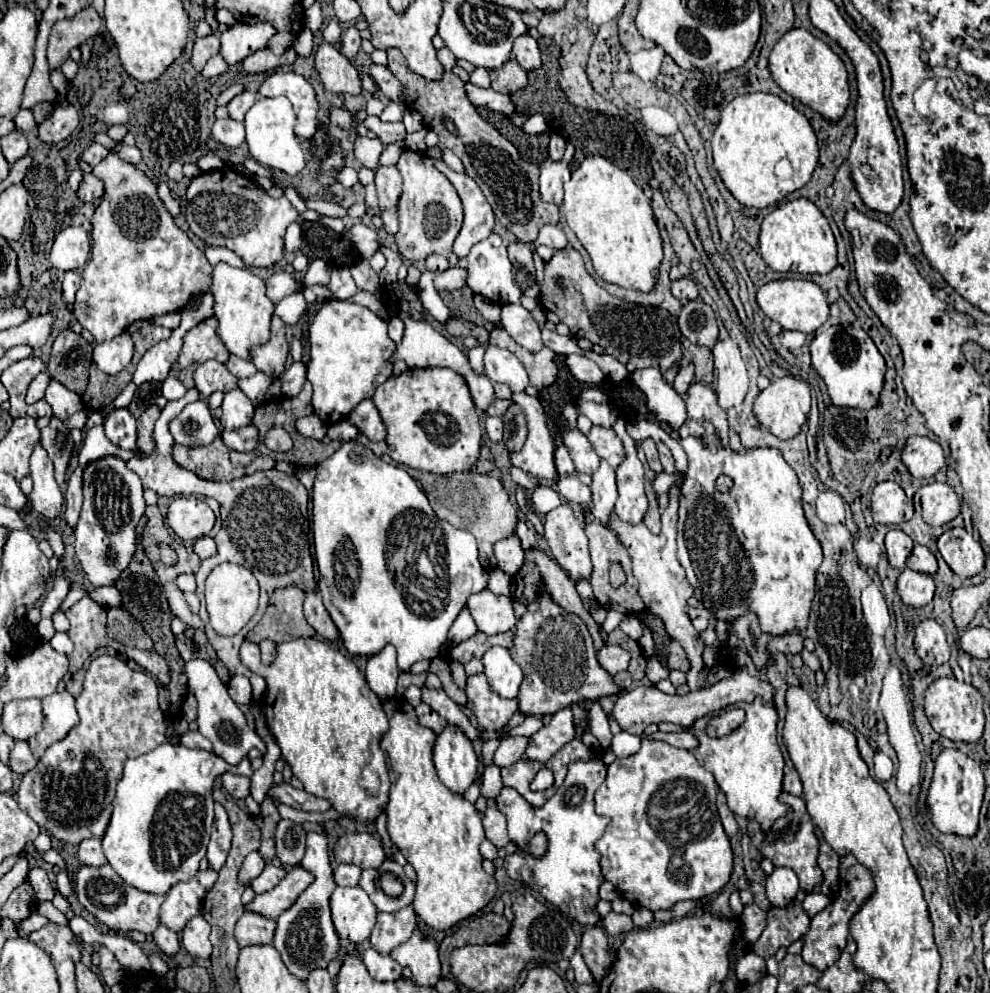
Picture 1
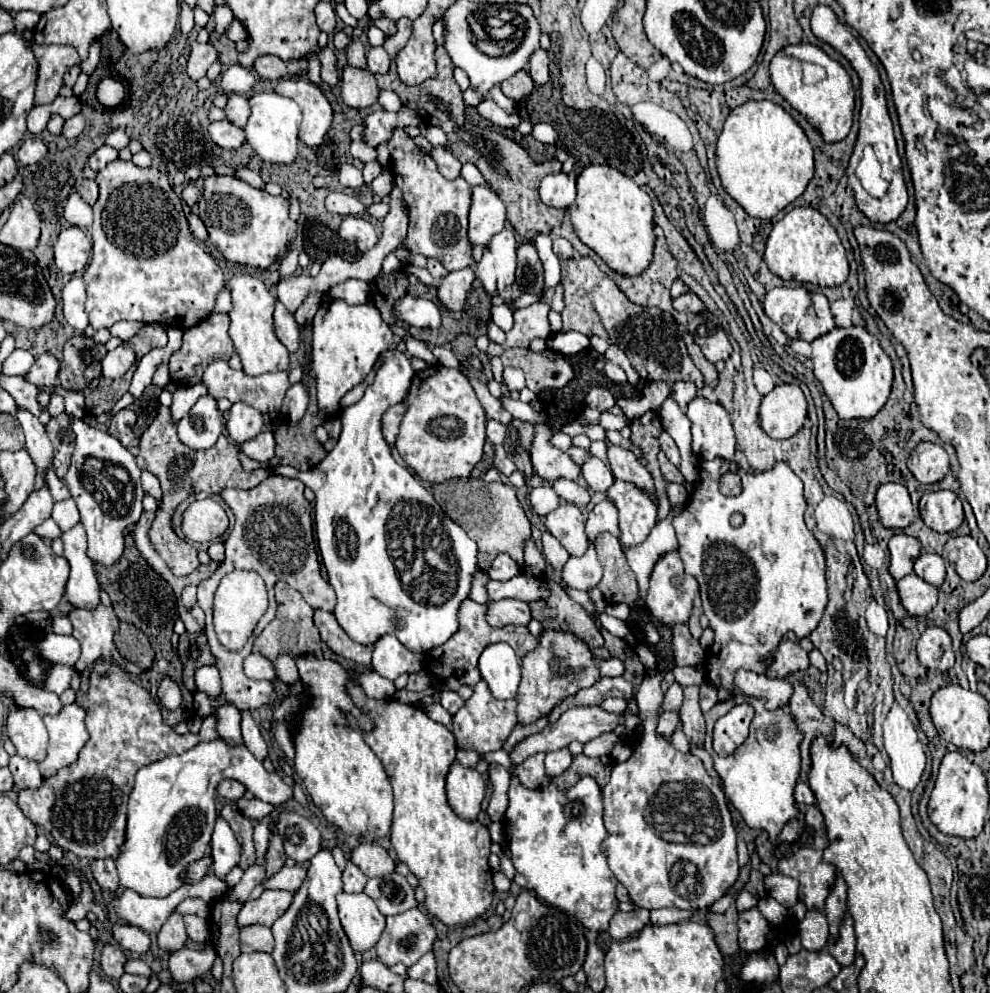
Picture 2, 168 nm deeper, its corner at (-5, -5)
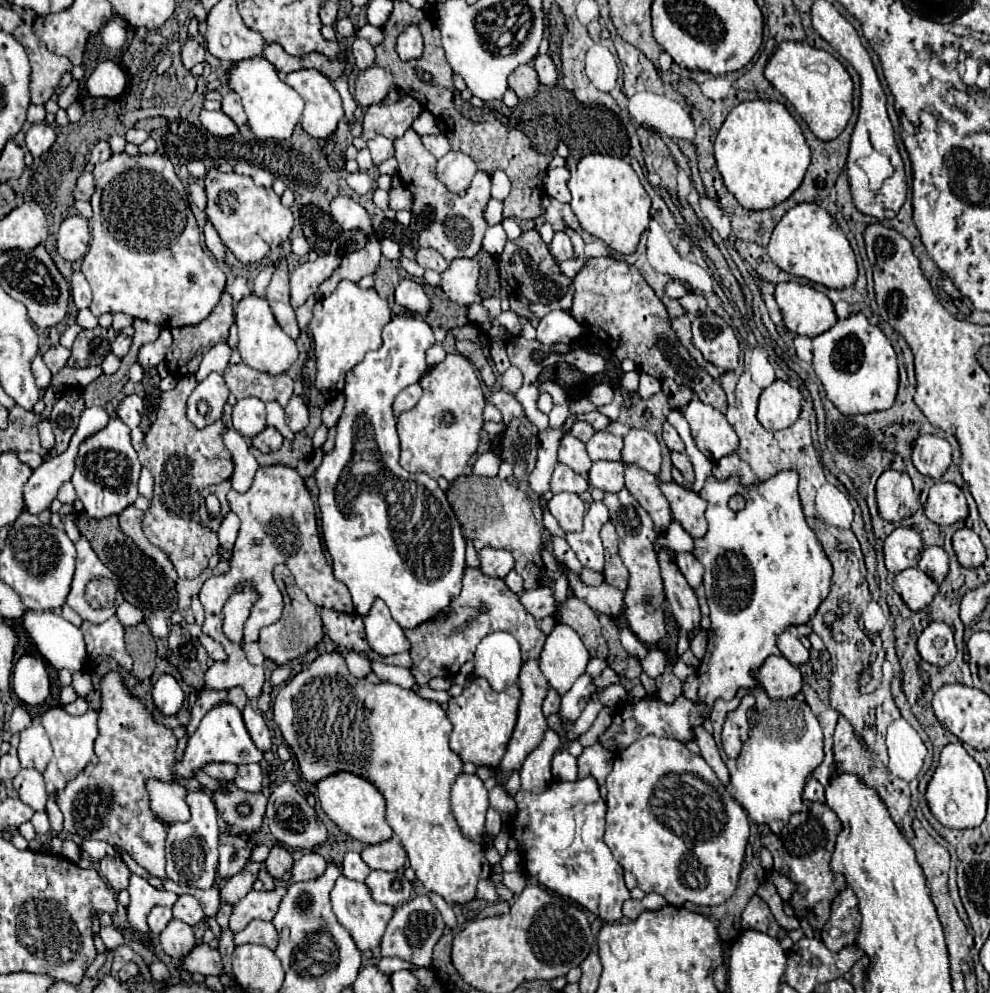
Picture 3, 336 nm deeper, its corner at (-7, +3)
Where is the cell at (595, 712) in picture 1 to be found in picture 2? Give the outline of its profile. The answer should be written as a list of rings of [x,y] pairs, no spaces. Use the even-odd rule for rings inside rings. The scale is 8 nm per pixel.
[[[610,697],[605,699],[605,701],[600,704],[600,707],[608,712],[621,713],[627,708],[627,701]]]

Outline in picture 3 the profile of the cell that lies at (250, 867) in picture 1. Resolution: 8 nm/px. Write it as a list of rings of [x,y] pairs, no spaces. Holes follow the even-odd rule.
[[[241,871],[241,873],[233,875],[225,883],[225,887],[221,889],[221,901],[229,903],[229,905],[235,905],[239,899],[243,899],[251,891],[253,881],[255,881],[255,875],[249,873],[249,871]]]

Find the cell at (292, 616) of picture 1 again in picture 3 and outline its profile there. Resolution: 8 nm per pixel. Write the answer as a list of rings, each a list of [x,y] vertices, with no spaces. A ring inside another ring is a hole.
[[[277,565],[273,571],[275,583],[281,589],[283,601],[285,601],[285,609],[283,609],[283,617],[269,625],[263,627],[259,633],[259,645],[261,651],[267,659],[275,661],[277,665],[285,665],[291,659],[297,659],[301,655],[305,655],[309,649],[313,649],[317,643],[321,643],[323,639],[323,625],[321,625],[321,617],[317,613],[317,607],[307,599],[307,595],[297,587],[297,583],[293,581],[293,575],[289,573],[289,569],[285,565]]]

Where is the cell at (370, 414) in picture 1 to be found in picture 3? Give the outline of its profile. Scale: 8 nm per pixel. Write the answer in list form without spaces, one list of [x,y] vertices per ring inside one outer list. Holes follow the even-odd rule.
[[[419,383],[405,387],[405,389],[395,397],[395,403],[393,403],[393,415],[395,415],[395,419],[397,419],[403,411],[413,409],[413,407],[417,405],[419,397],[421,397],[421,387],[419,387]]]

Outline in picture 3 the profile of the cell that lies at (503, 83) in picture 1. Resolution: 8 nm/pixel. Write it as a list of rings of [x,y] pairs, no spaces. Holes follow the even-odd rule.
[[[521,65],[517,67],[511,75],[509,75],[509,87],[517,93],[519,99],[527,99],[531,97],[537,87],[539,87],[539,79],[537,73],[531,65]]]

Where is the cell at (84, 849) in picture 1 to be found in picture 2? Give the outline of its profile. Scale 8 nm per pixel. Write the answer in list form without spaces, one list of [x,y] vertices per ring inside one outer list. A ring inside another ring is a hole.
[[[97,859],[91,863],[91,871],[95,881],[99,883],[99,887],[103,891],[115,893],[119,887],[119,875],[117,875],[117,867],[113,859]]]

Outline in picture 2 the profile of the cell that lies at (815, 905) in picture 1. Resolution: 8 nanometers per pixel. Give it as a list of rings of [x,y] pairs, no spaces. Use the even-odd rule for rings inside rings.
[[[809,911],[805,919],[799,923],[799,937],[805,949],[809,951],[823,949],[829,939],[829,927],[825,915],[819,911]]]

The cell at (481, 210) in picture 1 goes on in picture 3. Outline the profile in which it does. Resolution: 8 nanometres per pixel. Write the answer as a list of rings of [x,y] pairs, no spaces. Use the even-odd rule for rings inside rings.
[[[489,199],[485,211],[483,211],[483,217],[487,221],[487,225],[497,225],[503,221],[503,201],[499,199]]]

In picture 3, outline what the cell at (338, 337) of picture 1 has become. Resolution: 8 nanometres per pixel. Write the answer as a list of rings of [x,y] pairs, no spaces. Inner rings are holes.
[[[341,281],[339,287],[313,307],[309,329],[313,333],[313,353],[317,363],[317,389],[325,399],[333,399],[343,391],[345,373],[363,361],[367,351],[381,347],[381,329],[393,319],[387,301],[375,289],[359,289],[357,283]]]

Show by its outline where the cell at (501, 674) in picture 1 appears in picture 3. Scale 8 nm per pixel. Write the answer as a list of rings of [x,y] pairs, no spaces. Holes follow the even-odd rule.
[[[507,631],[487,635],[475,651],[473,675],[485,677],[495,691],[503,691],[517,681],[523,665],[517,639]]]

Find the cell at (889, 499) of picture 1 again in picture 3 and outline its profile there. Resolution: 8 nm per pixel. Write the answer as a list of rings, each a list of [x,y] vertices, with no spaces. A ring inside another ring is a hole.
[[[893,469],[883,471],[883,475],[877,481],[877,507],[879,515],[885,521],[893,523],[911,517],[921,507],[907,473]]]

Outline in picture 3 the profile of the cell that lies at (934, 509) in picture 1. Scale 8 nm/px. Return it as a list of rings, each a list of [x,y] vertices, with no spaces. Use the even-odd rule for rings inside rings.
[[[935,483],[925,503],[925,515],[937,525],[953,525],[967,519],[969,507],[963,491],[955,483]]]

